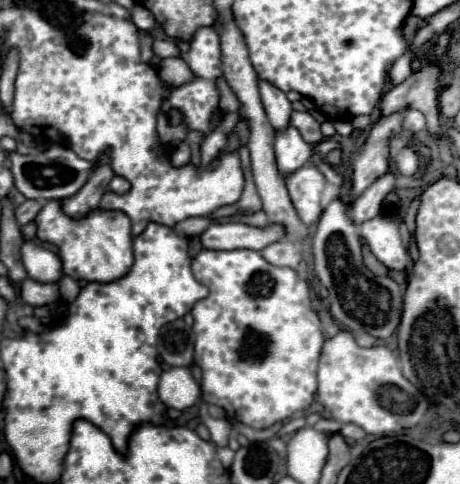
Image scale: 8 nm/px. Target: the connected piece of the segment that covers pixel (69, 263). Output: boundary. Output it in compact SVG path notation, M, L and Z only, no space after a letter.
M47 201L39 215L35 217L35 223L37 237L59 247L63 273L71 279L111 283L119 277L125 277L133 265L131 221L125 213L95 209L83 219L71 219L61 211L59 201Z

